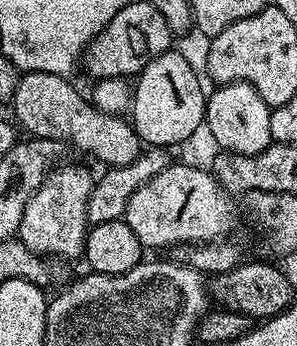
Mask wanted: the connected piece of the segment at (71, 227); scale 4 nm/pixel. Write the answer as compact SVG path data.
M59 167L48 171L41 189L29 199L25 213L21 217L21 225L17 232L20 243L26 245L30 251L44 257L56 255L59 259L79 259L83 253L83 245L87 242L89 224L87 221L87 206L93 186L93 175L83 167Z

